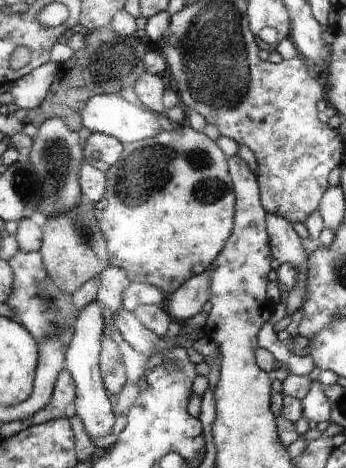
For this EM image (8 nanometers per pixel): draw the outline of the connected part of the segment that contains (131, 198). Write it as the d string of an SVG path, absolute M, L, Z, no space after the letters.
M187 121L176 124L174 129L162 132L159 136L155 136L155 138L136 141L134 144L135 146L127 146L127 154L123 154L123 158L107 172L107 196L104 196L96 203L97 217L101 223L103 234L106 235L109 241L112 264L125 270L130 282L150 284L161 290L168 297L181 288L191 277L205 273L207 268L217 260L218 254L225 248L226 242L232 233L231 226L234 226L233 208L237 208L235 204L236 194L233 194L233 179L229 178L230 170L227 170L227 158L223 156L221 148L215 142L211 142L209 137L205 136L203 132L193 129Z

